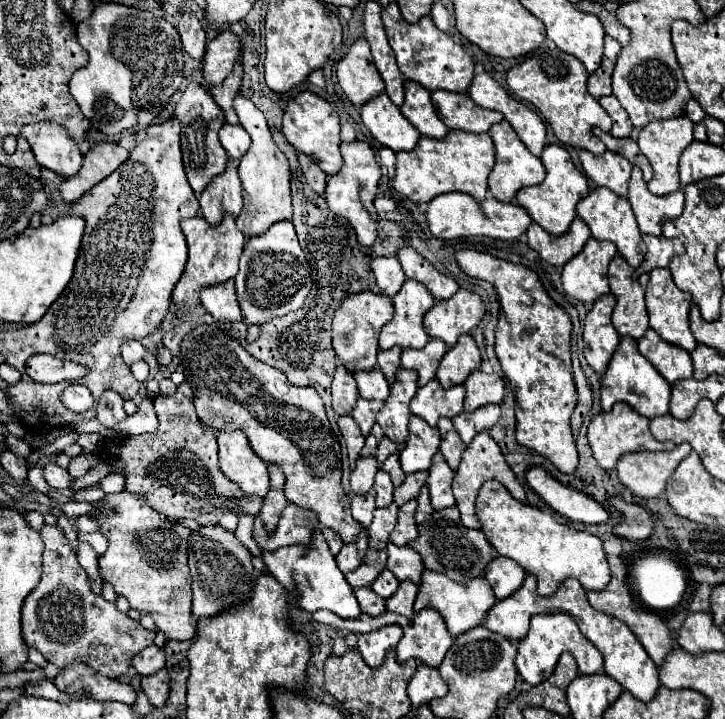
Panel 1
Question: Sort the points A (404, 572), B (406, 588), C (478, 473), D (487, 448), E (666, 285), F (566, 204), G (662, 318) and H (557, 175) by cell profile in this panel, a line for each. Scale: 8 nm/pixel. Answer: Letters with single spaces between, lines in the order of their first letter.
A
B
C D
E G
F H

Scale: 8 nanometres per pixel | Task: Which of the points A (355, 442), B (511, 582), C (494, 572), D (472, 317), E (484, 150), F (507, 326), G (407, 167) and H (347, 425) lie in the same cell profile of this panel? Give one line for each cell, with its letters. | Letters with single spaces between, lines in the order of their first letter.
A H
B C
D
E G
F

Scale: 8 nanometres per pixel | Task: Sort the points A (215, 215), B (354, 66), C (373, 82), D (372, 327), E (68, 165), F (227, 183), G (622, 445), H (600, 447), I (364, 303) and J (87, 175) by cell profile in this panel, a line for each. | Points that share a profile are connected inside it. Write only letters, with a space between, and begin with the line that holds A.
A F
B C
D I
E
G H
J

